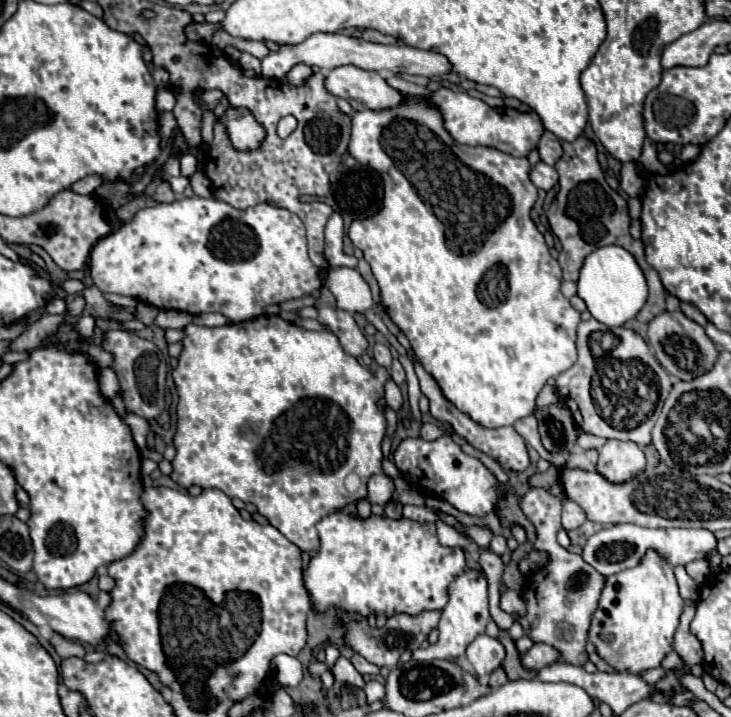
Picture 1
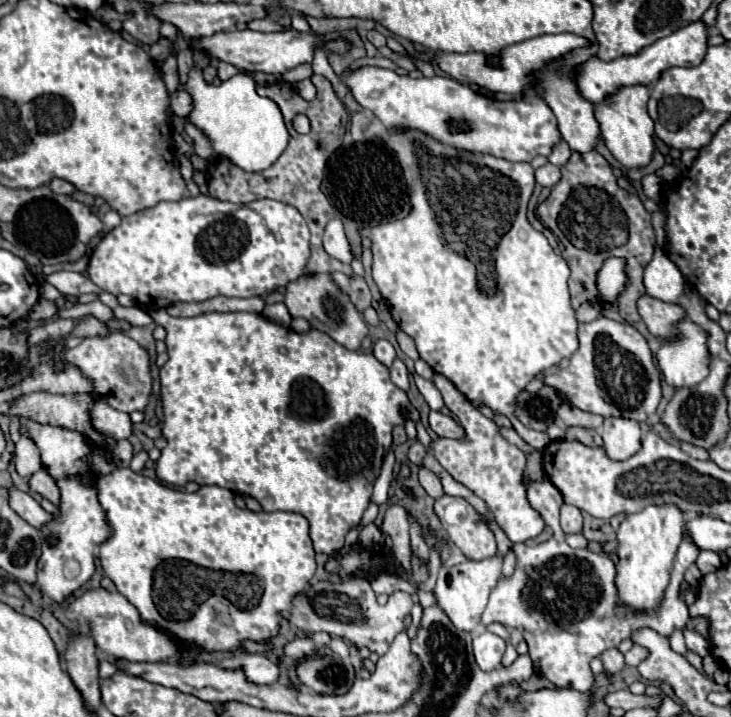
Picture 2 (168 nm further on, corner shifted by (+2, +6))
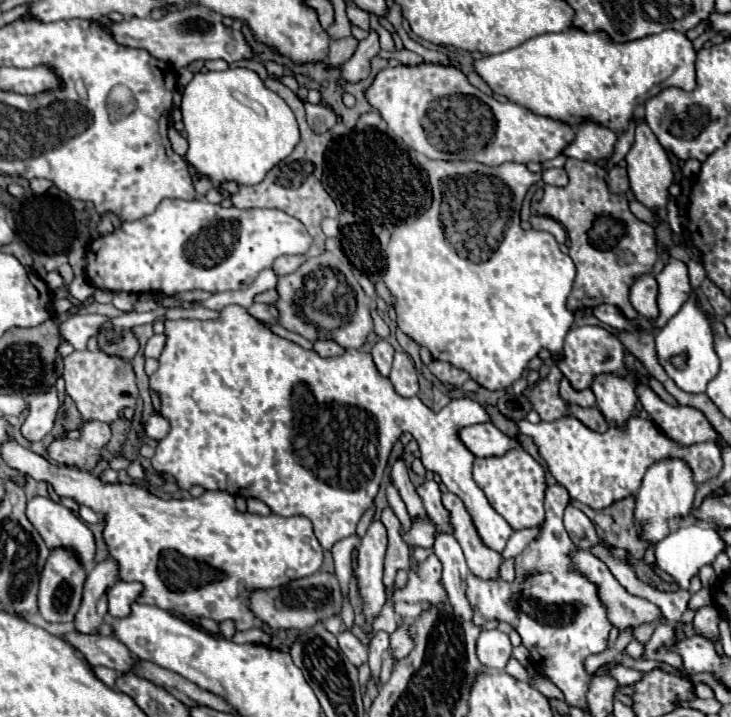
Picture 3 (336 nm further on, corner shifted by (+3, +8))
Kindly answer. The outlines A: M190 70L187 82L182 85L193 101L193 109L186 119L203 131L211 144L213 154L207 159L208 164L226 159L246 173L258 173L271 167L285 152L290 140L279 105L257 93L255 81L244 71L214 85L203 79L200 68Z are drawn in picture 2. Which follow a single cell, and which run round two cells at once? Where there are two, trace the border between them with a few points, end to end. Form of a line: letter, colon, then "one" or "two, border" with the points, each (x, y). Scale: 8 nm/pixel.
A: one

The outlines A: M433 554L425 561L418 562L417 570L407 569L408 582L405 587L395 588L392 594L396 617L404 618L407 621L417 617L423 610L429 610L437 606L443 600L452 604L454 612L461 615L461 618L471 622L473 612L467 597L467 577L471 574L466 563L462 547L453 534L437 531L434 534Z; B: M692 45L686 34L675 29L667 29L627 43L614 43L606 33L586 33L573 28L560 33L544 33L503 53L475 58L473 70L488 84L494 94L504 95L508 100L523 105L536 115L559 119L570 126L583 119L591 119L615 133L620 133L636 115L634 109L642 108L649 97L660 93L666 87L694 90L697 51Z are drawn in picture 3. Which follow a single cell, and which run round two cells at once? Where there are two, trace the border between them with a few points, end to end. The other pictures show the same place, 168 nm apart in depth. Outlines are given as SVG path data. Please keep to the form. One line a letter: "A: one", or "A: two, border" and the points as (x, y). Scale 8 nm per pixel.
A: two, border (432, 554), (441, 564), (440, 581), (447, 599)
B: one

